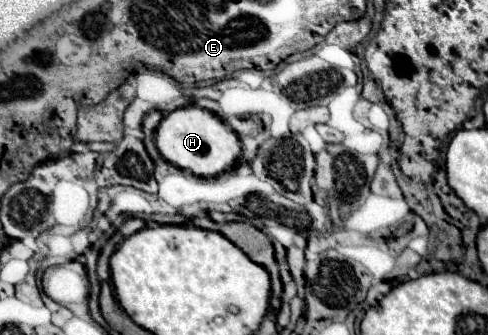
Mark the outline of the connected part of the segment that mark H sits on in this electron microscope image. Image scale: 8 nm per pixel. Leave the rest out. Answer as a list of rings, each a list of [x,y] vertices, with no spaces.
[[[187,105],[171,111],[157,127],[155,143],[159,153],[181,169],[189,169],[197,177],[215,177],[221,171],[235,165],[241,155],[241,145],[237,133],[227,127],[215,113],[201,109],[197,105]]]

